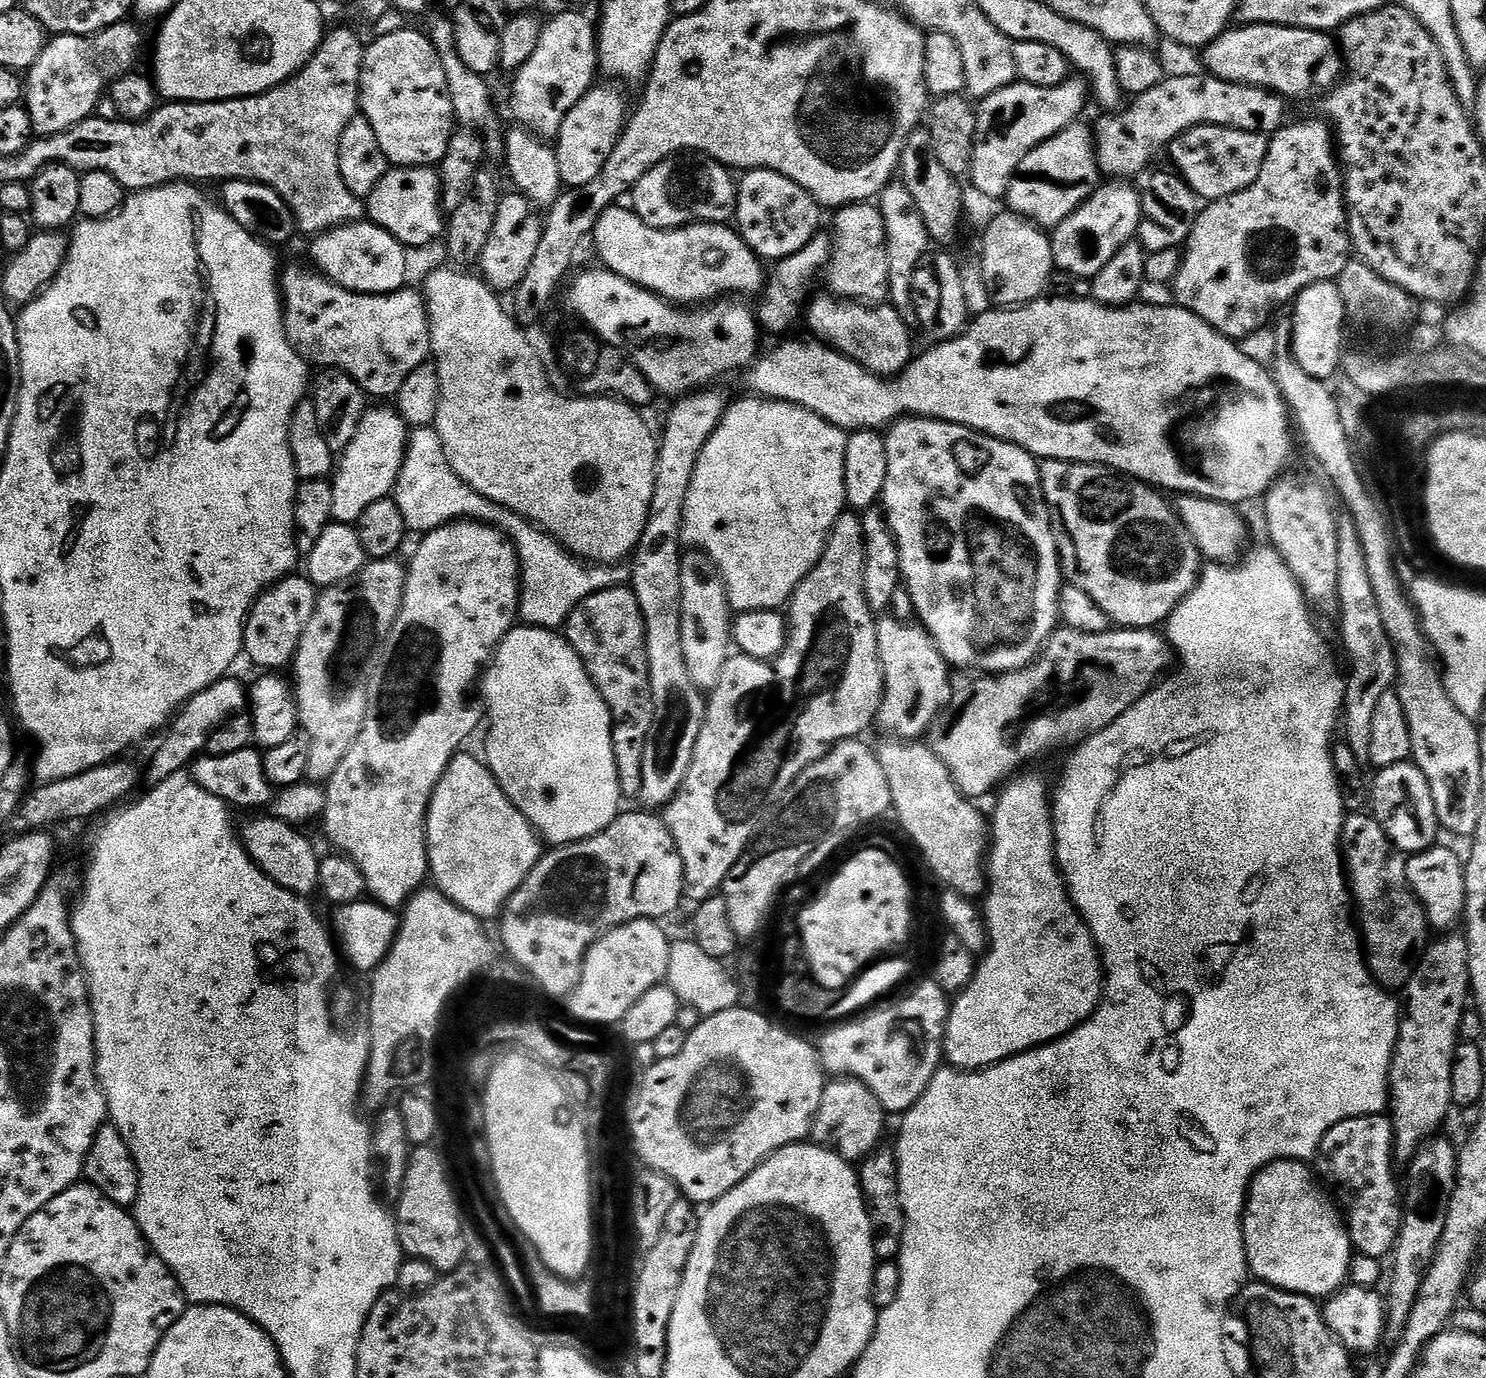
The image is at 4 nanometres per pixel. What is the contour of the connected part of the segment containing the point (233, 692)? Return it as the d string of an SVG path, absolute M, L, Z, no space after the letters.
M225 678L214 682L206 690L188 701L171 721L170 727L163 733L164 741L156 748L152 756L152 765L146 768L146 776L154 783L160 784L171 778L175 772L189 767L197 756L207 749L210 734L218 730L230 718L241 715L248 708L248 688L240 685L233 678Z

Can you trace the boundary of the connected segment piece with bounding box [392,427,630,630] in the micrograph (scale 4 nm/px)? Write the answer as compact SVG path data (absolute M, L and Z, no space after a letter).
M435 427L413 429L409 435L407 452L404 455L402 470L396 480L393 489L393 500L396 502L407 531L427 534L443 525L453 523L458 519L474 519L483 524L489 524L493 528L499 528L505 533L516 547L516 556L520 560L520 598L518 601L518 616L525 625L533 628L550 628L560 630L568 623L572 611L576 609L586 598L598 594L602 590L610 590L627 585L630 580L629 569L623 563L611 566L593 566L572 555L558 543L554 537L537 524L530 523L524 516L506 506L499 506L491 502L484 495L478 494L472 488L466 486L446 461L445 451L442 450L441 438Z

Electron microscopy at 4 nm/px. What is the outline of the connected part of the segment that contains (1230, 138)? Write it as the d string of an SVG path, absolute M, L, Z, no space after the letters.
M1198 124L1186 130L1168 145L1175 171L1196 192L1201 201L1221 200L1246 190L1258 178L1262 162L1266 162L1269 137L1263 132L1234 130L1217 124Z

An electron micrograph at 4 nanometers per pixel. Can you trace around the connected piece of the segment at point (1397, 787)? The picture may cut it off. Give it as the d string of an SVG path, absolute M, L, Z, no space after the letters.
M1405 762L1379 769L1375 775L1370 780L1370 812L1376 817L1382 830L1386 830L1386 838L1390 838L1396 851L1401 854L1415 854L1437 847L1436 835L1441 835L1442 829L1434 806L1434 794L1430 794L1430 782L1426 782L1426 774L1422 774L1417 764Z

